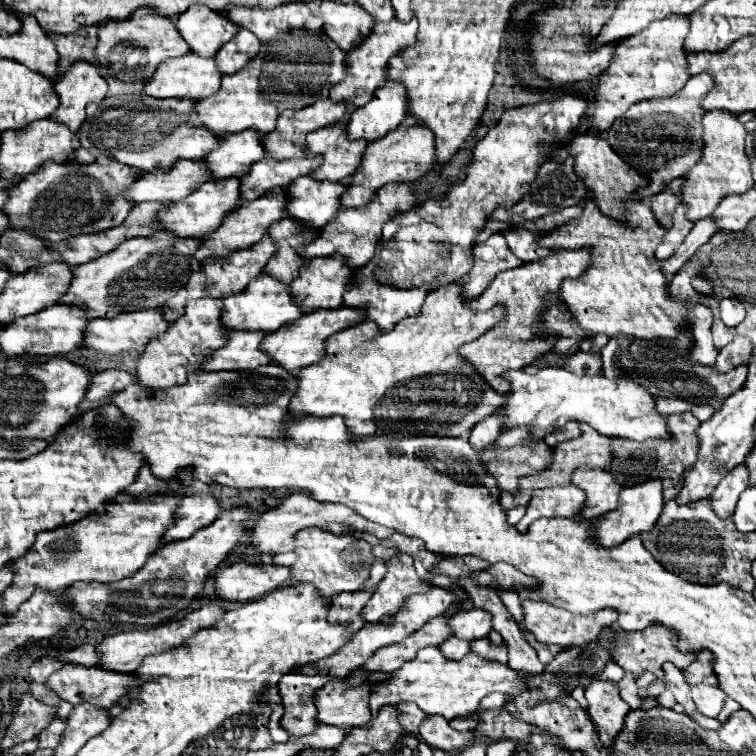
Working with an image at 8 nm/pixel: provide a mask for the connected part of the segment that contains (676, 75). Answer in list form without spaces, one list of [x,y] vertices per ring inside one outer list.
[[[668,16],[664,20],[652,22],[652,26],[640,30],[638,34],[616,42],[610,66],[596,78],[594,84],[594,104],[588,110],[592,130],[606,132],[616,118],[620,118],[632,104],[640,100],[672,96],[682,90],[684,82],[690,78],[686,68],[686,54],[682,50],[686,34],[688,16]]]

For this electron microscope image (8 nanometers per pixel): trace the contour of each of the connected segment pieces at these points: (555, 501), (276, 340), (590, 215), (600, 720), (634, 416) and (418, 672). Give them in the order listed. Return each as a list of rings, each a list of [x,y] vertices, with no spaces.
[[[566,486],[566,488],[546,488],[546,490],[534,490],[532,498],[526,506],[524,518],[516,524],[516,530],[524,532],[534,520],[546,516],[546,518],[574,518],[580,514],[584,506],[584,492],[580,488]]]
[[[346,306],[336,308],[336,310],[314,310],[312,314],[304,314],[296,322],[284,324],[280,330],[264,336],[260,350],[264,354],[268,354],[268,358],[274,364],[282,366],[288,372],[294,372],[294,370],[300,370],[300,368],[306,368],[306,366],[320,362],[326,354],[324,352],[324,340],[336,332],[342,332],[346,328],[356,326],[358,322],[362,322],[360,310],[348,310]]]
[[[586,200],[584,210],[578,218],[546,232],[538,244],[558,250],[590,250],[592,260],[584,274],[578,278],[564,278],[560,284],[560,298],[572,310],[576,322],[584,328],[588,336],[604,334],[614,336],[634,336],[642,340],[668,340],[678,334],[678,328],[690,326],[696,338],[696,346],[686,356],[690,362],[702,366],[712,366],[716,360],[716,348],[712,344],[712,312],[710,308],[698,304],[686,310],[682,302],[670,298],[666,288],[666,278],[660,272],[660,262],[652,258],[652,250],[660,244],[664,228],[656,222],[650,206],[640,200],[628,200],[626,222],[618,222],[600,210],[592,200]]]
[[[592,682],[586,688],[588,714],[592,716],[600,740],[604,746],[612,746],[612,740],[624,726],[624,718],[630,706],[620,698],[618,686],[614,682]]]
[[[540,368],[534,376],[524,370],[512,370],[504,372],[502,378],[510,384],[510,390],[504,404],[496,410],[496,414],[500,414],[500,428],[512,430],[526,426],[534,442],[570,421],[586,422],[604,436],[620,436],[636,442],[644,442],[646,438],[668,438],[666,420],[656,412],[654,398],[628,378],[610,380],[604,374],[576,376],[566,368]]]
[[[428,646],[418,650],[414,660],[404,662],[404,666],[392,672],[384,682],[372,686],[370,708],[372,714],[376,716],[376,712],[386,704],[394,706],[398,702],[416,702],[426,714],[440,714],[446,720],[468,718],[478,710],[480,700],[486,694],[502,692],[514,696],[518,694],[518,690],[528,688],[526,678],[532,678],[532,674],[528,676],[516,674],[514,670],[508,670],[508,666],[502,666],[498,662],[488,662],[474,652],[466,654],[462,660],[446,660],[440,654],[438,646]]]

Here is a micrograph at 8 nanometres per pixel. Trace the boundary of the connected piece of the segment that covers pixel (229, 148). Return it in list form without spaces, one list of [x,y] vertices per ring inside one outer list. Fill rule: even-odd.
[[[244,130],[244,134],[224,134],[218,140],[220,146],[204,156],[214,178],[242,178],[254,162],[264,158],[260,134],[252,134],[252,130]]]

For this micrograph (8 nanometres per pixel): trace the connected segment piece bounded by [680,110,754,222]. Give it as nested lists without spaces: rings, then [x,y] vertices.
[[[726,110],[718,112],[706,112],[702,116],[702,158],[684,172],[684,184],[680,190],[680,202],[688,206],[686,218],[690,222],[698,222],[702,218],[708,218],[712,210],[720,204],[720,198],[728,194],[742,194],[744,190],[750,190],[754,186],[752,174],[750,174],[750,162],[744,152],[744,124],[738,122],[738,116],[726,114]]]

